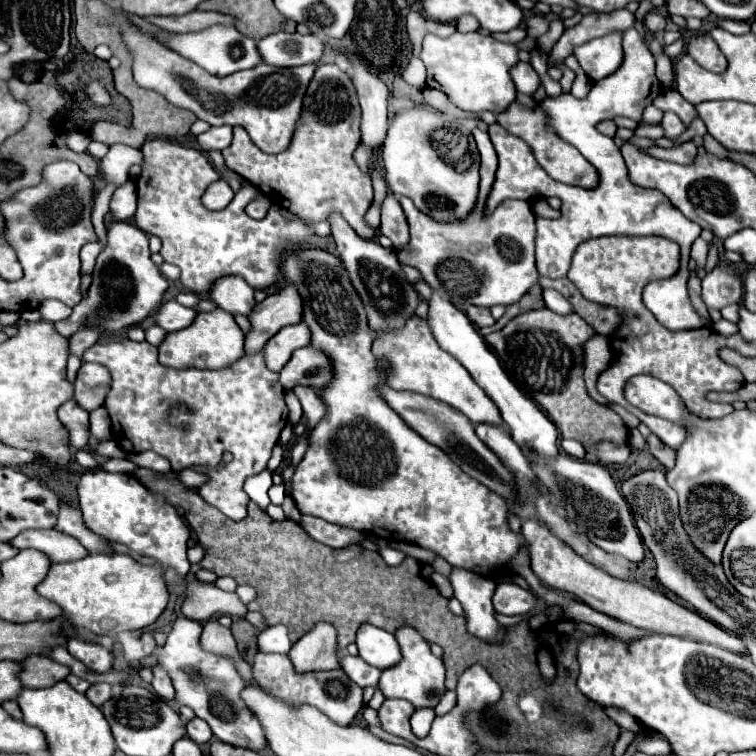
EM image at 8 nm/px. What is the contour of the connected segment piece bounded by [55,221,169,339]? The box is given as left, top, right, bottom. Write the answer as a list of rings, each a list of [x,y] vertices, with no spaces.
[[[113,221],[107,227],[107,245],[97,257],[93,283],[89,287],[87,297],[73,309],[73,315],[69,319],[55,323],[55,329],[59,335],[69,339],[81,327],[119,331],[123,327],[137,325],[161,305],[167,287],[167,279],[161,277],[159,267],[151,261],[147,235],[131,223]]]

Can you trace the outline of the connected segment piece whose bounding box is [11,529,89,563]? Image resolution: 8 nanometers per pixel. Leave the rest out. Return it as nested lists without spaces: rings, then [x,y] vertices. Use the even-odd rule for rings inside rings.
[[[57,529],[25,531],[21,533],[21,537],[15,537],[11,545],[15,545],[17,549],[37,549],[45,553],[53,563],[83,559],[85,555],[89,555],[87,549],[81,547],[73,537],[59,533]]]

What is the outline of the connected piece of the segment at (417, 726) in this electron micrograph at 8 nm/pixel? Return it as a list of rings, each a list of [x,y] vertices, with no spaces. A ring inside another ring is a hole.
[[[417,709],[411,717],[411,729],[415,735],[427,735],[431,729],[431,723],[435,719],[433,709]]]

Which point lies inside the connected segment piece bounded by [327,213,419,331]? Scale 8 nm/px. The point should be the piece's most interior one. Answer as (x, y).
(388, 297)

